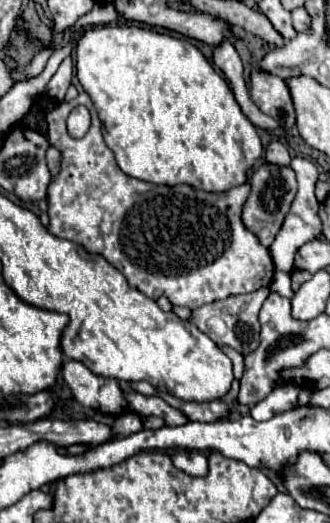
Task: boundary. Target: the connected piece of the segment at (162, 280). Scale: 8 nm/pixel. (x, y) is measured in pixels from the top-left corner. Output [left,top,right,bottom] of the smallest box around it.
[46,90,276,310]

